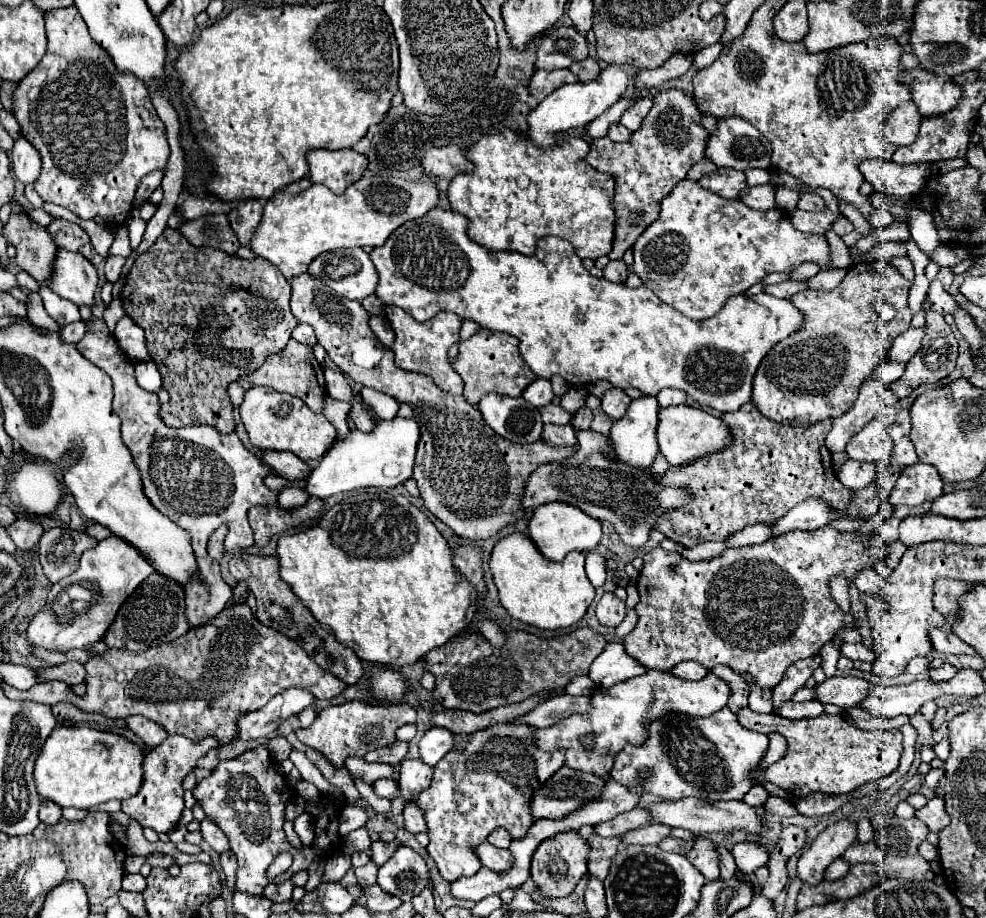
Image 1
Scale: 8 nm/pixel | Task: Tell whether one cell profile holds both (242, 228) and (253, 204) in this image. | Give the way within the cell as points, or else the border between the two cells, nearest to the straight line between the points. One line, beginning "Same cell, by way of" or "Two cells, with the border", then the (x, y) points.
Same cell, by way of (248, 207)

